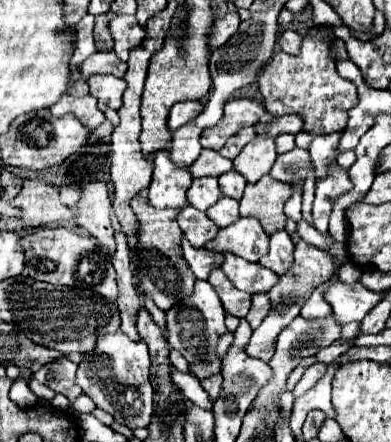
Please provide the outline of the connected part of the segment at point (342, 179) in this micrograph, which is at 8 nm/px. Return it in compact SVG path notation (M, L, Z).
M334 165L330 175L326 179L320 179L320 185L316 185L316 199L314 199L314 227L320 233L328 233L328 219L332 213L332 205L336 203L336 197L348 193L352 189L352 181L348 179L348 173Z

